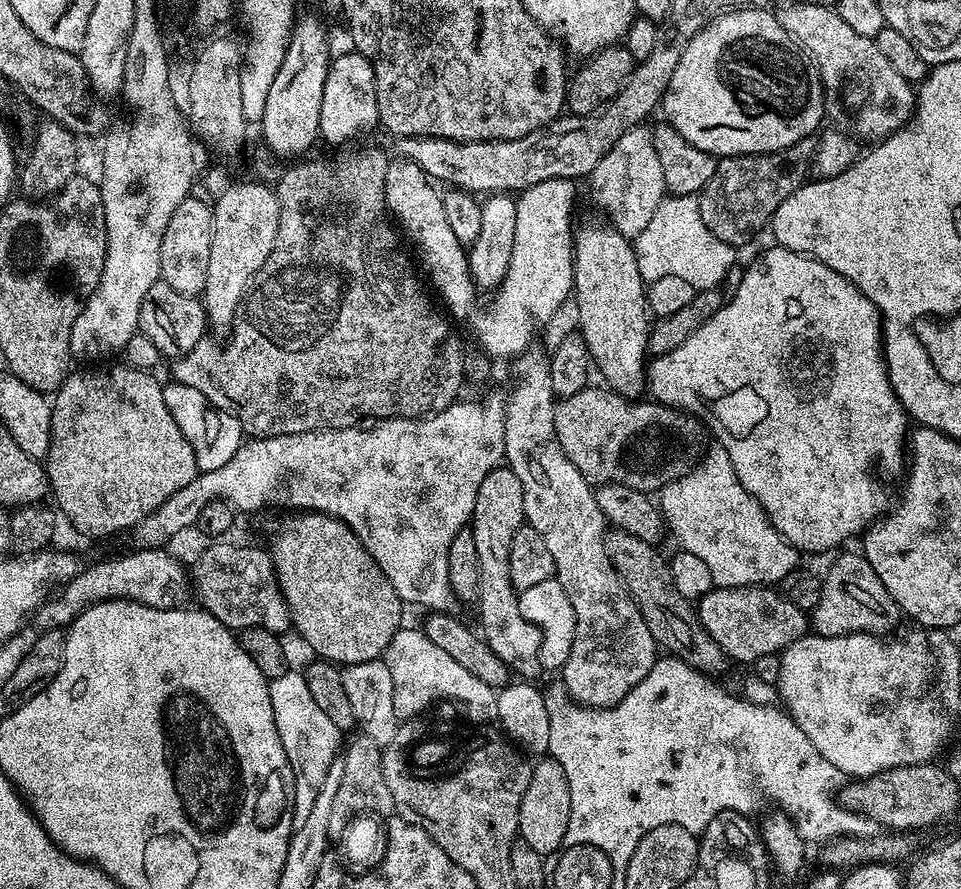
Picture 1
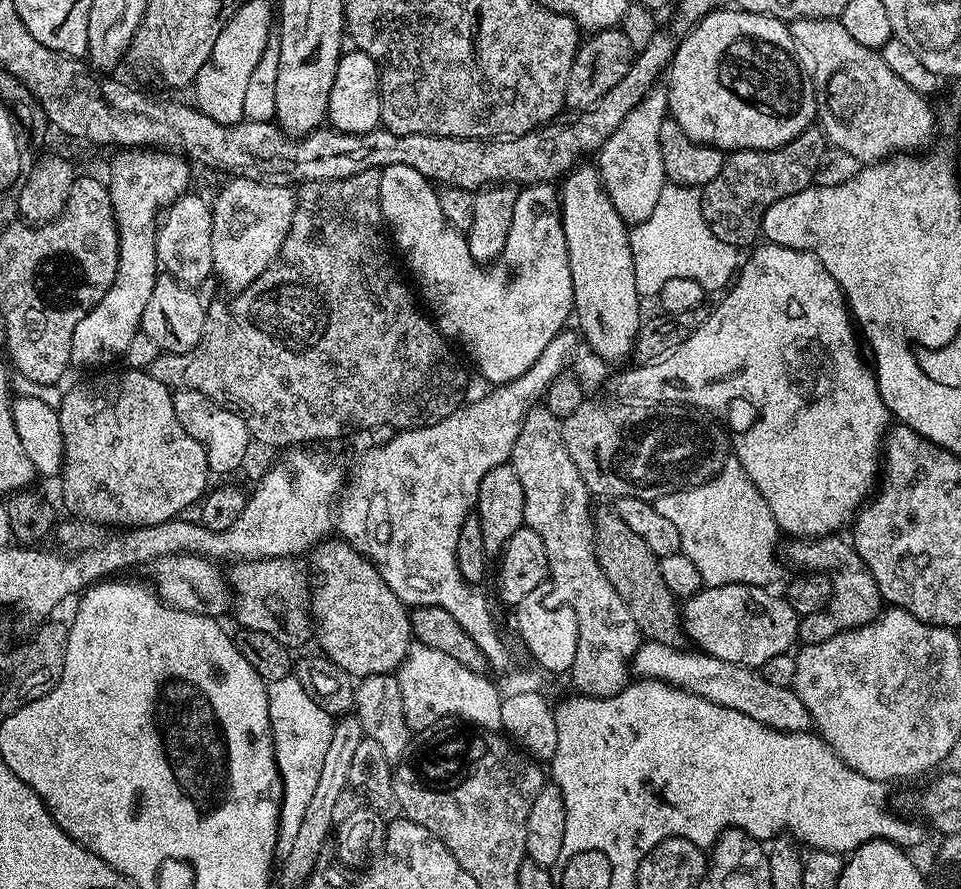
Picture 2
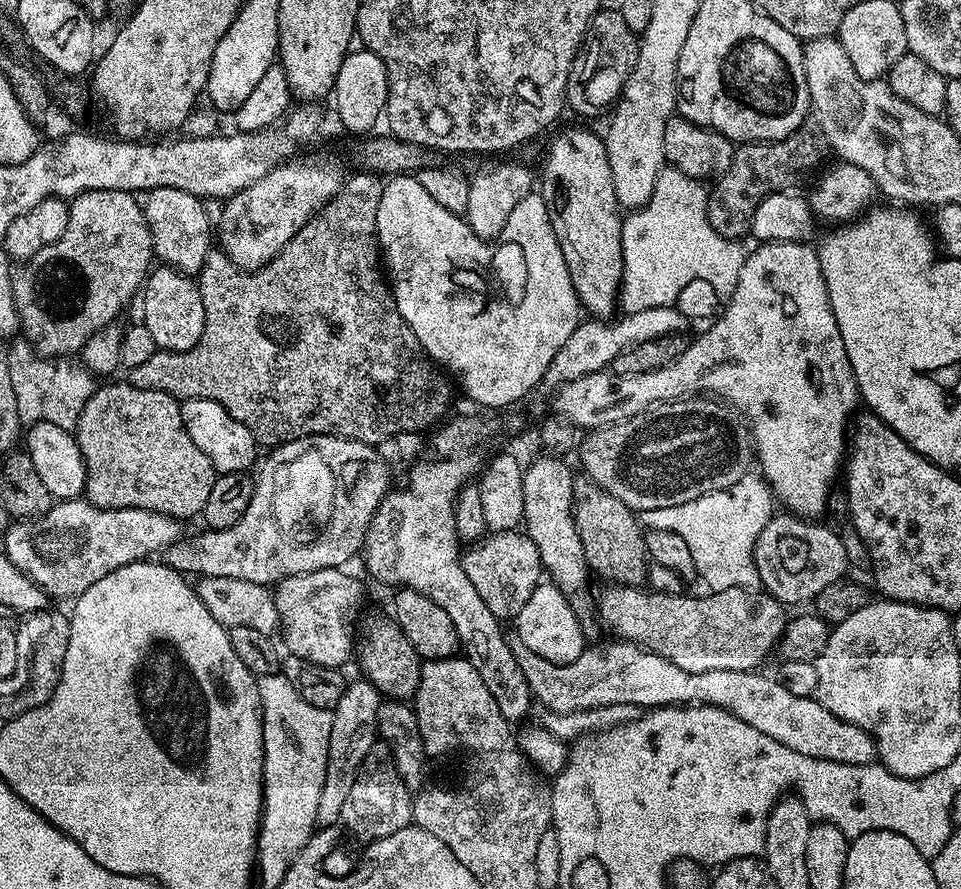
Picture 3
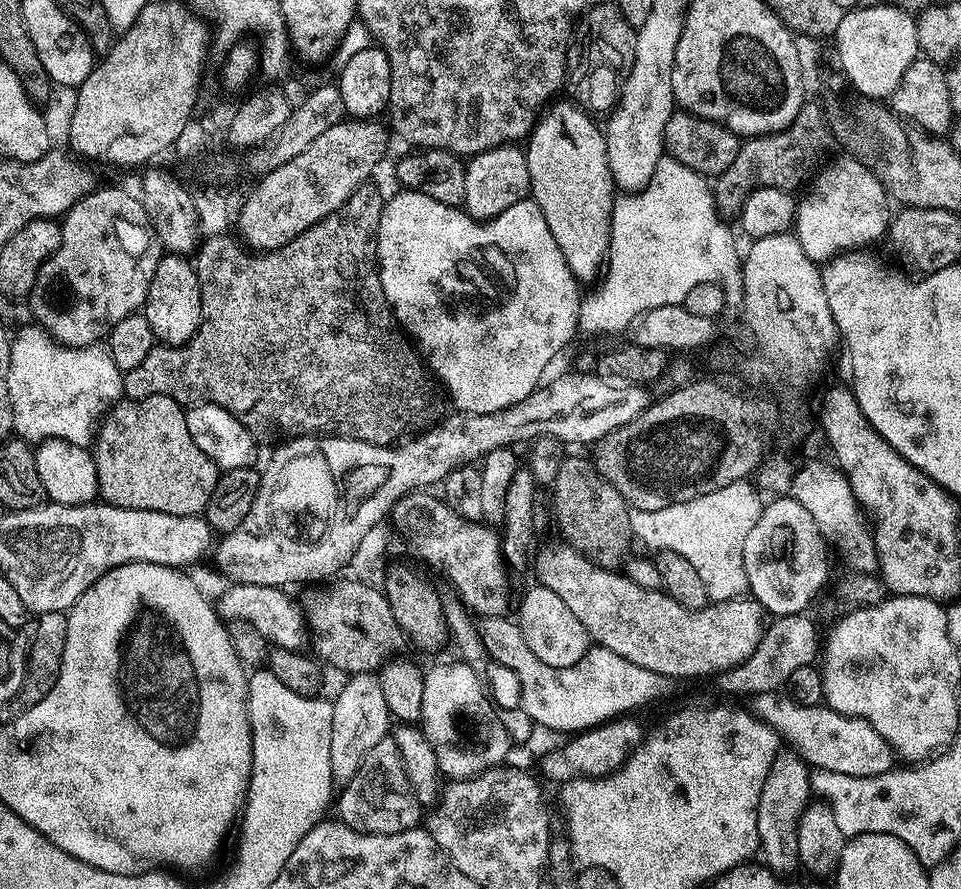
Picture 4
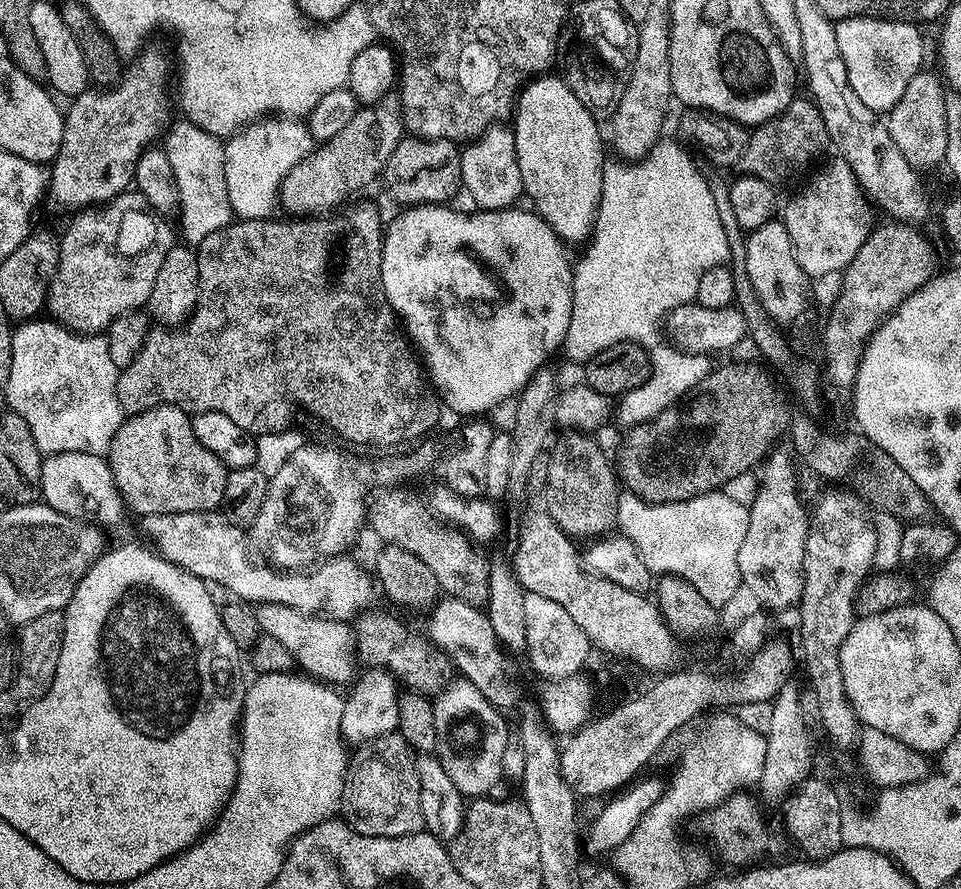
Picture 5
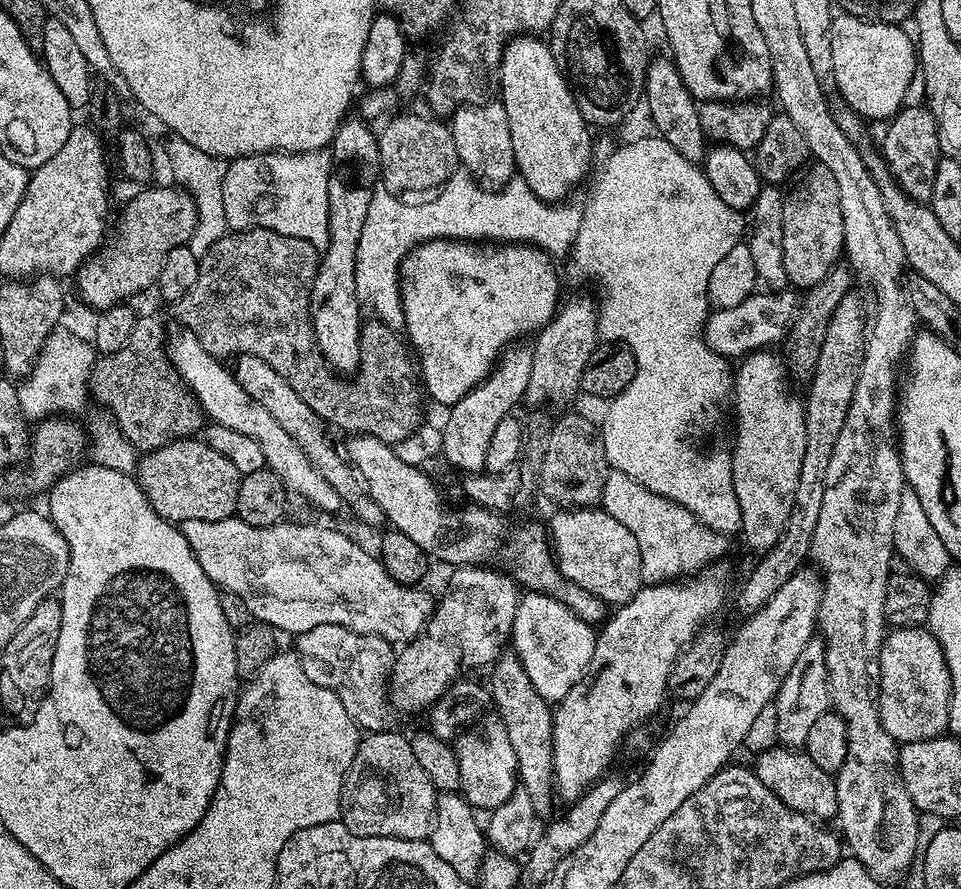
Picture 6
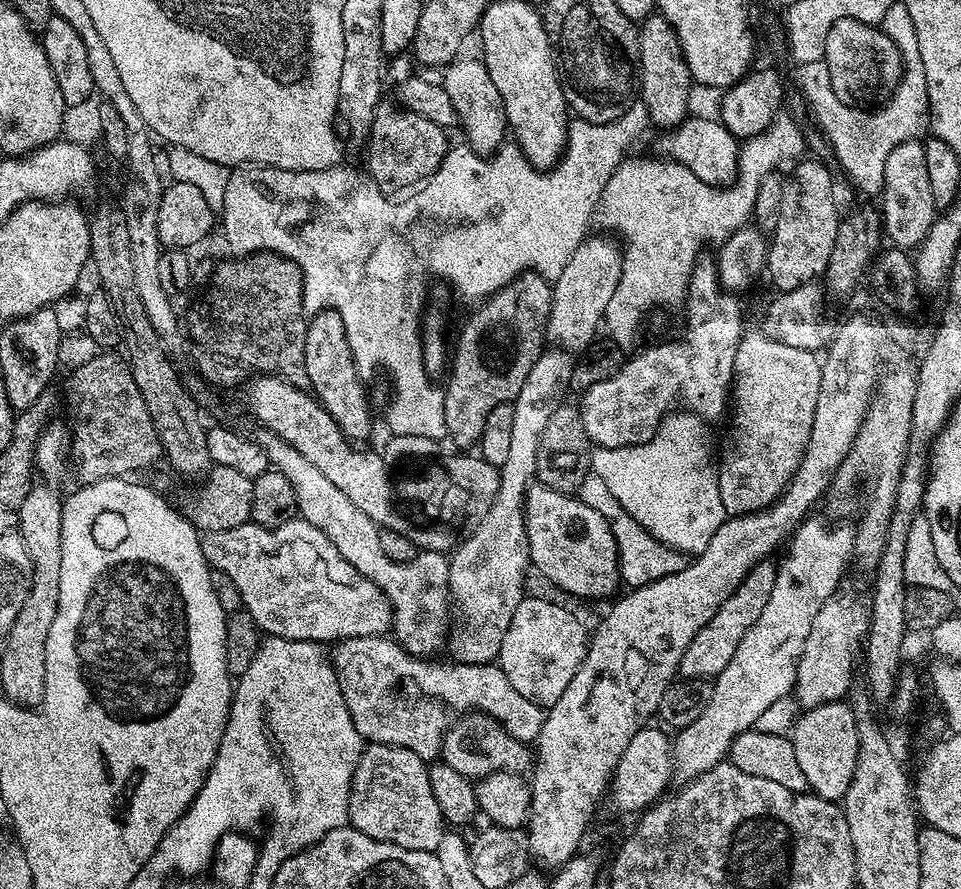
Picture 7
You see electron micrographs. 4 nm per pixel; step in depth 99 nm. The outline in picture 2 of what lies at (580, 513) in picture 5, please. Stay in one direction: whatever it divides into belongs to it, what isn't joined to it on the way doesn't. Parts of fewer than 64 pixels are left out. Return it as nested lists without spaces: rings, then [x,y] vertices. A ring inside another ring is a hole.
[[[611,507],[595,513],[592,529],[596,543],[598,566],[602,566],[602,574],[610,581],[610,586],[618,590],[618,598],[626,602],[630,614],[634,614],[634,622],[638,626],[641,637],[679,648],[685,643],[686,637],[682,627],[682,612],[674,594],[670,594],[666,582],[662,582],[662,570],[657,556],[618,518]]]

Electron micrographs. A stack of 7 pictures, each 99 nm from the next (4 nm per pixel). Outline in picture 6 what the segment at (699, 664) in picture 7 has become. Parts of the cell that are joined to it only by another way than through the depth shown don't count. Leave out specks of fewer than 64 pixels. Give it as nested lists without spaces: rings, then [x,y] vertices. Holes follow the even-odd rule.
[[[856,294],[842,298],[834,310],[826,328],[825,341],[818,355],[816,369],[810,377],[808,396],[804,400],[804,421],[806,422],[806,454],[802,454],[802,474],[798,474],[798,490],[794,490],[794,506],[790,518],[784,524],[784,533],[769,552],[763,553],[760,560],[748,572],[736,604],[740,607],[741,617],[752,616],[762,606],[782,590],[782,582],[805,567],[812,551],[814,526],[818,526],[818,514],[822,510],[822,490],[826,486],[826,466],[830,466],[830,456],[838,436],[842,434],[842,424],[850,410],[854,398],[854,386],[858,386],[858,374],[864,358],[866,341],[866,308],[860,305]]]

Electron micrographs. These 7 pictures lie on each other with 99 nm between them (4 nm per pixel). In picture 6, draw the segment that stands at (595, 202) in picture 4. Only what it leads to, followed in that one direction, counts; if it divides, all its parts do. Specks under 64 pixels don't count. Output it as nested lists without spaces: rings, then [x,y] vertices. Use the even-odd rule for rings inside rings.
[[[525,34],[509,40],[508,44],[504,47],[504,57],[500,60],[498,75],[500,75],[500,84],[504,87],[504,89],[498,93],[498,99],[500,103],[504,105],[506,118],[510,122],[510,142],[514,142],[514,158],[516,159],[516,171],[519,179],[524,180],[526,186],[530,186],[530,190],[534,190],[534,194],[538,194],[540,200],[547,200],[549,202],[563,201],[565,197],[567,197],[564,195],[566,195],[575,184],[582,183],[584,175],[588,172],[588,162],[592,158],[592,136],[588,133],[588,131],[590,131],[588,121],[584,119],[583,114],[578,110],[578,102],[574,98],[570,86],[564,81],[563,74],[558,70],[556,59],[552,57],[551,47],[549,47],[545,41],[543,44],[540,38],[532,34]]]

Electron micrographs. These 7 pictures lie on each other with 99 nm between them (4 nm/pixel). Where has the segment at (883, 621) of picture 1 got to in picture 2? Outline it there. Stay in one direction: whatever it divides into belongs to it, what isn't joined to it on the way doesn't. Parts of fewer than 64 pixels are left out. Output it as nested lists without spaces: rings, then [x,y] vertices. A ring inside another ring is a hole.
[[[843,535],[796,538],[791,541],[788,556],[796,570],[811,570],[827,574],[832,582],[832,598],[825,611],[800,617],[798,640],[801,645],[821,644],[834,634],[857,628],[869,622],[882,611],[880,591],[862,558]]]

